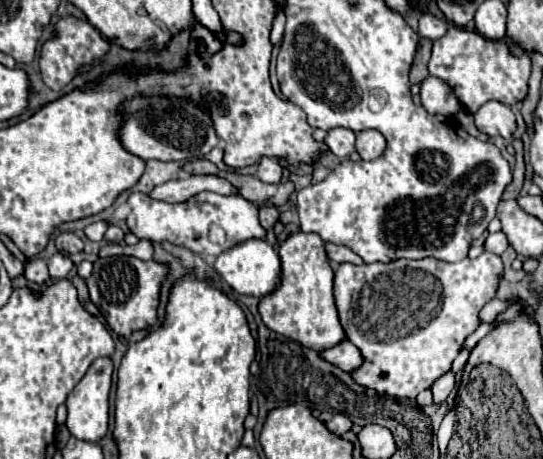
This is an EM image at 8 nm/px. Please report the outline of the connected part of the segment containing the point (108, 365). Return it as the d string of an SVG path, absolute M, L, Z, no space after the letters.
M109 357L95 359L87 375L77 383L77 387L67 397L67 429L73 437L97 443L107 433L109 419L109 389L112 385L113 361Z

